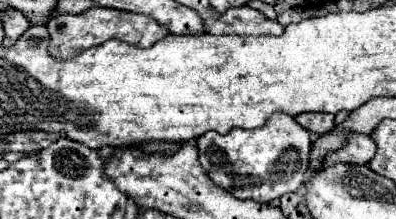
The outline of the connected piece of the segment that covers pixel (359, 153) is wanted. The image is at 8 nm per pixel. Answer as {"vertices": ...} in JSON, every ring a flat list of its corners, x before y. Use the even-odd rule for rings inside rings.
{"vertices":[[351,134,349,136,349,142,327,156,325,160,325,166,333,166,333,164,339,164,339,162,349,162,349,164,369,164,369,160,373,158,375,154,375,142,371,136,363,136,363,134]]}

